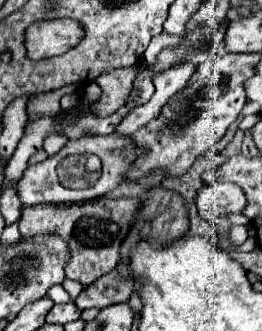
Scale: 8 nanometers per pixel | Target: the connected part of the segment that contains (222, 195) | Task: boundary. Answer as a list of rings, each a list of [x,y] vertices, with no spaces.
[[[233,183],[203,185],[197,191],[195,205],[203,219],[213,221],[229,213],[241,213],[245,207],[245,193]]]

